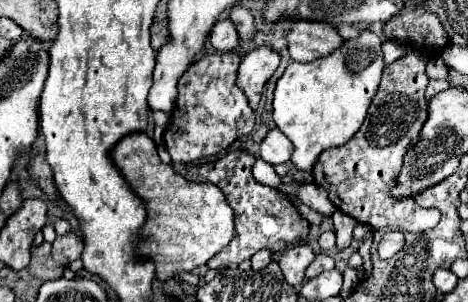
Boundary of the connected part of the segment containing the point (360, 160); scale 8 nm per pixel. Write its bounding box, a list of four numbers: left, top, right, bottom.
[312,51,440,233]

